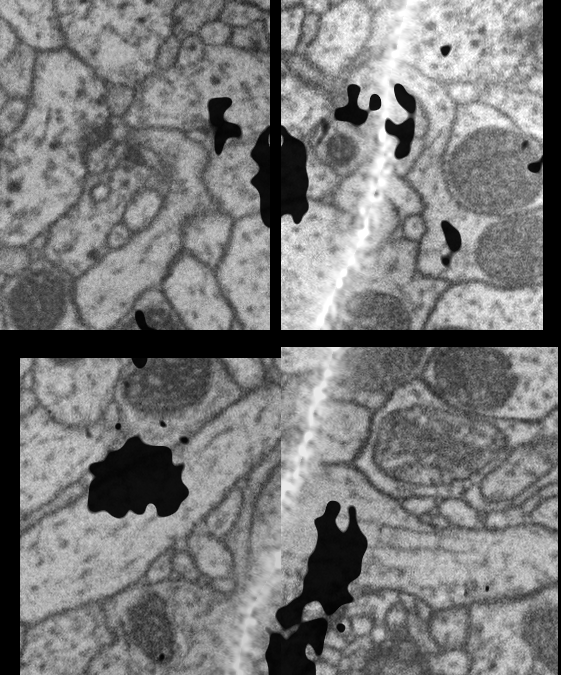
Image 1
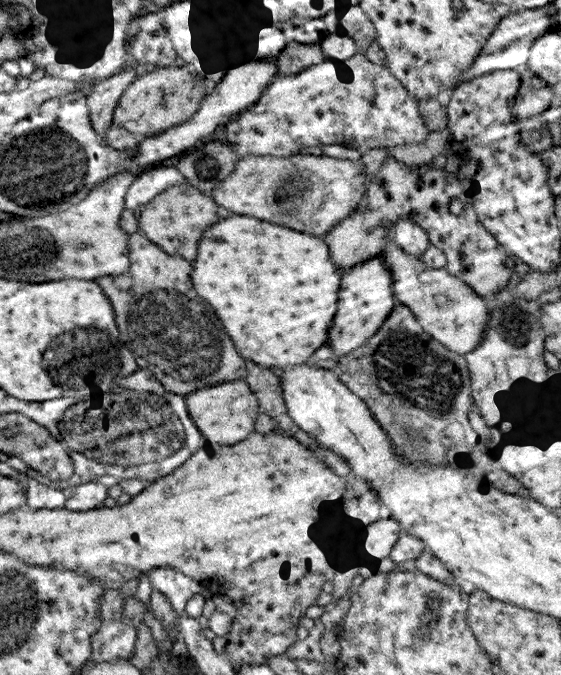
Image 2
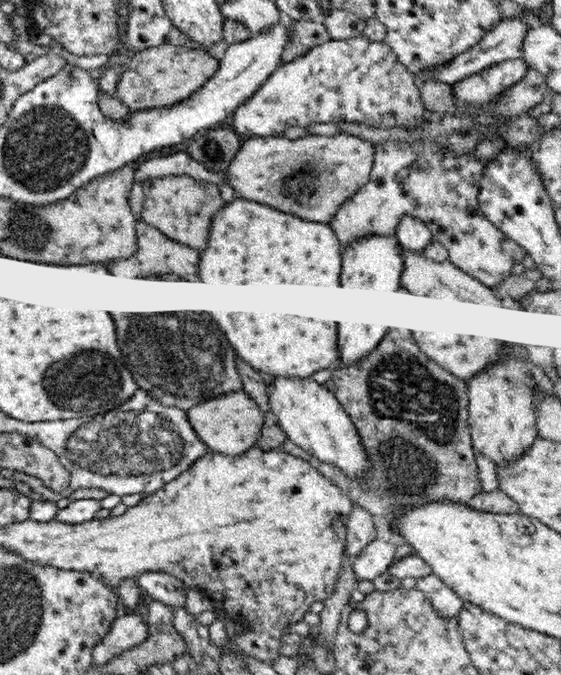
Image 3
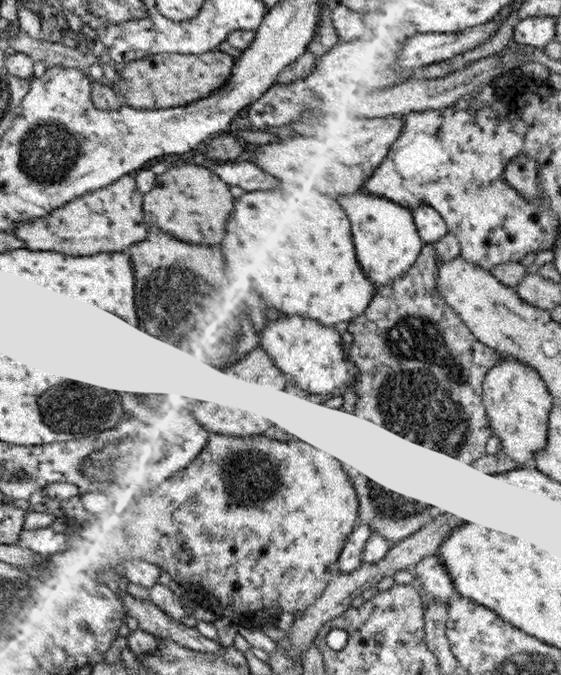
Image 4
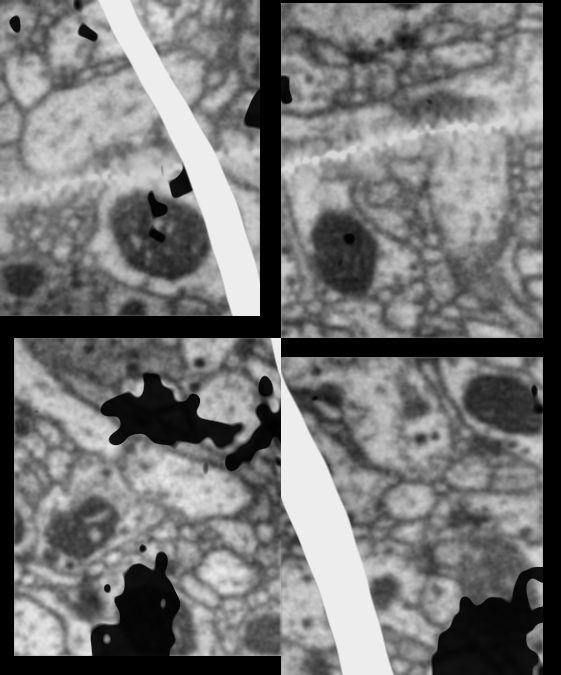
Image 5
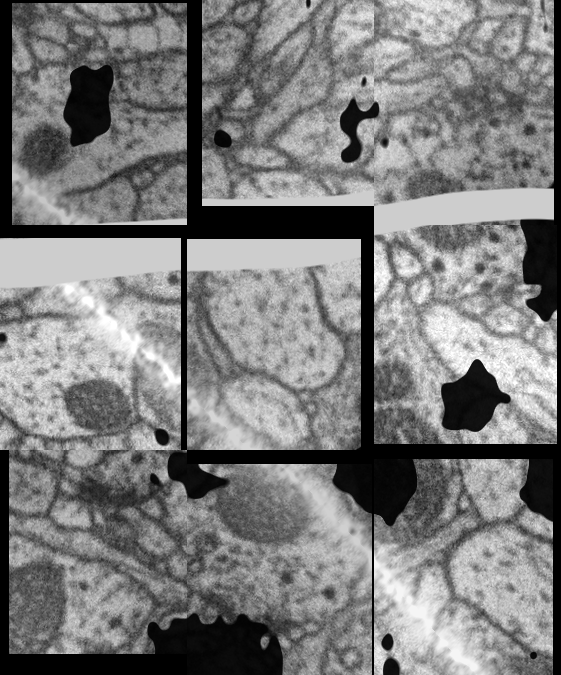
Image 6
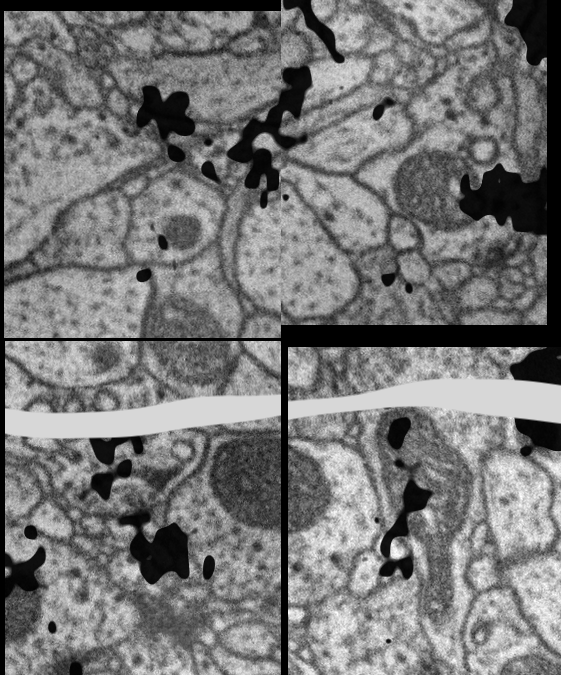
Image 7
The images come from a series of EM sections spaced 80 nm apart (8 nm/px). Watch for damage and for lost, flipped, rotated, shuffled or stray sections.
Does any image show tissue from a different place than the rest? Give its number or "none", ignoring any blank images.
5

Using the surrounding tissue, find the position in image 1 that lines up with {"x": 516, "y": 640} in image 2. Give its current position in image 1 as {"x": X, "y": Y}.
{"x": 66, "y": 651}

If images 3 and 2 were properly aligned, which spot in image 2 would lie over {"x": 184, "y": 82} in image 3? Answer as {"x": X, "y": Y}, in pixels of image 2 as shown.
{"x": 181, "y": 100}

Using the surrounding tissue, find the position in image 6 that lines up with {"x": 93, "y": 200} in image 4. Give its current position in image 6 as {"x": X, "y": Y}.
{"x": 88, "y": 197}

